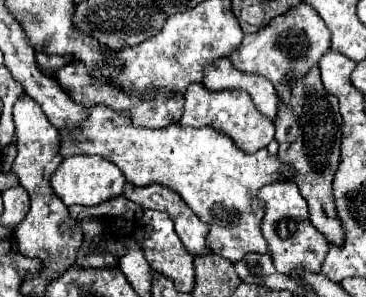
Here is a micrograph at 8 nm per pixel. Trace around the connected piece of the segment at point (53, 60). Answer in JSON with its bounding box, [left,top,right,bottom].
[35,49,71,73]

